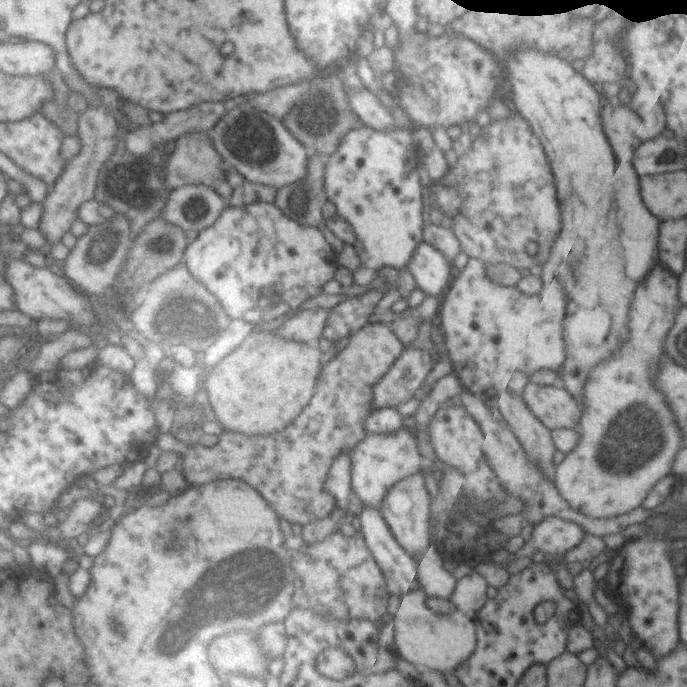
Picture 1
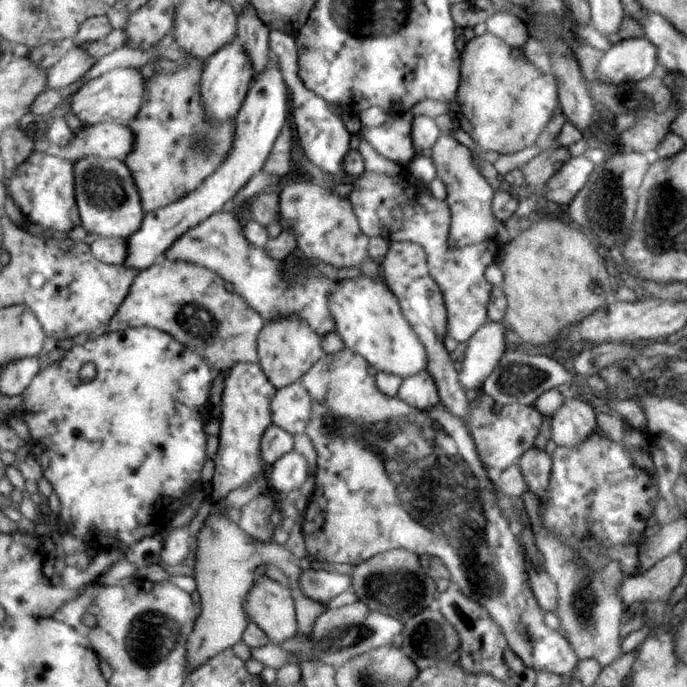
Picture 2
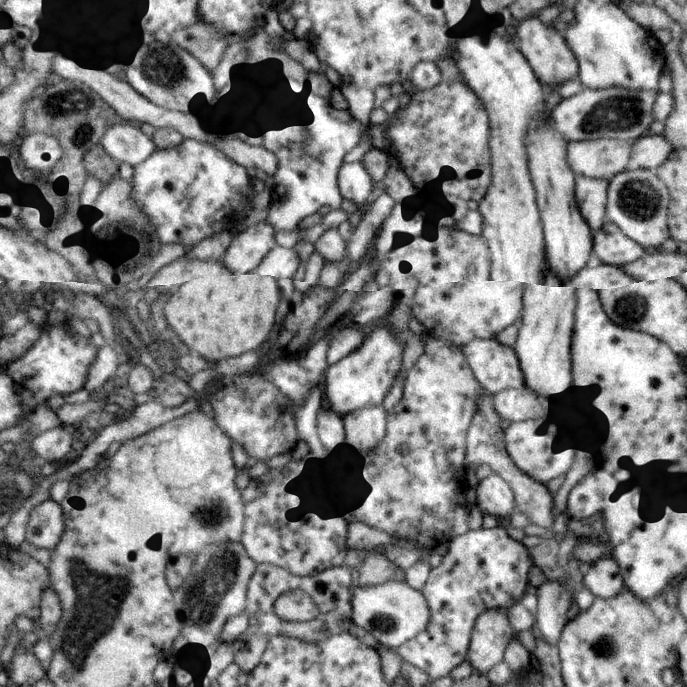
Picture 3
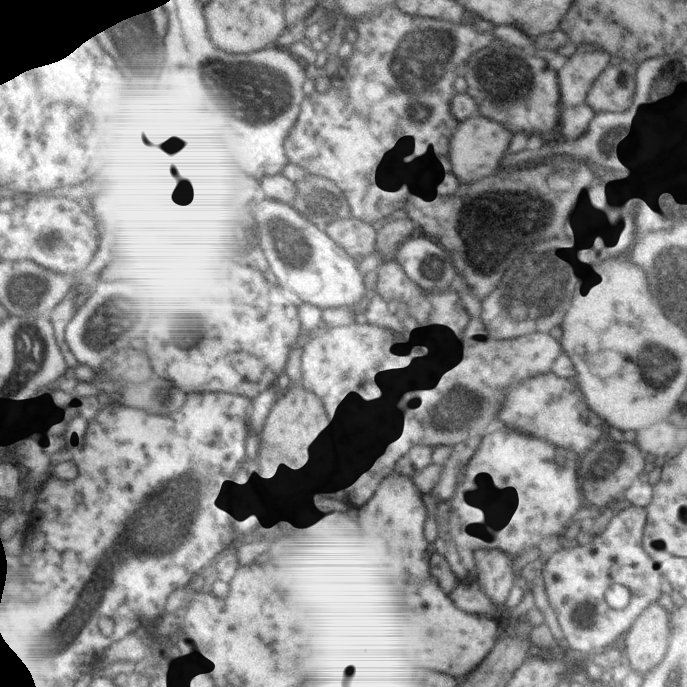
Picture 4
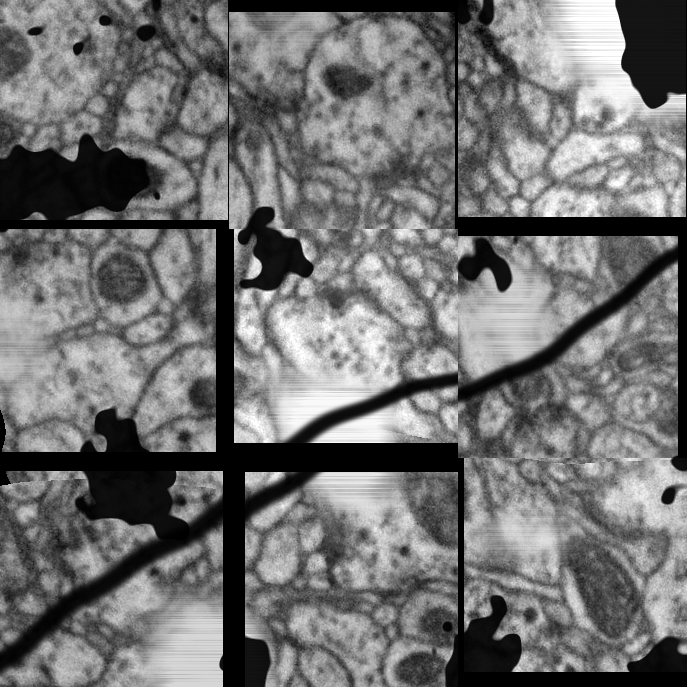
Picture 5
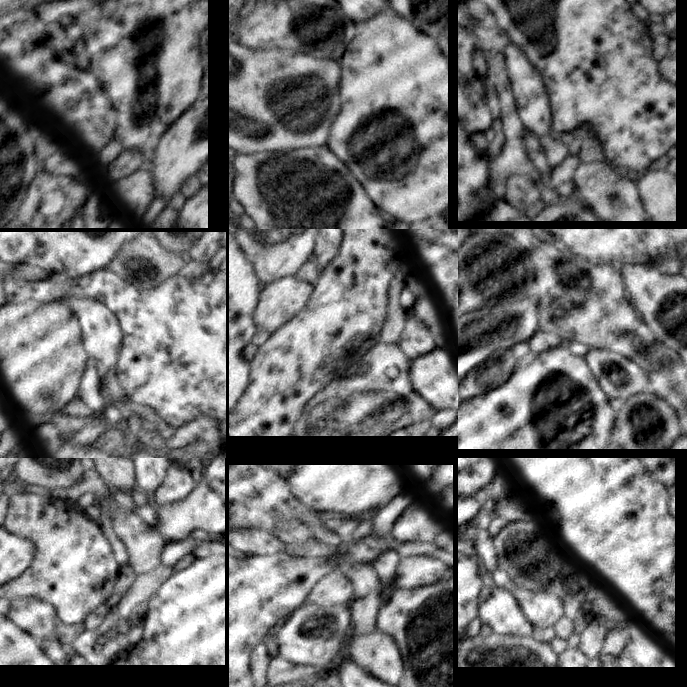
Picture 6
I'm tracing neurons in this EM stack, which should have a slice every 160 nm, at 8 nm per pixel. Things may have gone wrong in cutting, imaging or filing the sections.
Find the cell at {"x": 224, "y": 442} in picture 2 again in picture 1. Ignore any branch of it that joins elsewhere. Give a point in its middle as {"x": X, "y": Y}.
{"x": 609, "y": 242}

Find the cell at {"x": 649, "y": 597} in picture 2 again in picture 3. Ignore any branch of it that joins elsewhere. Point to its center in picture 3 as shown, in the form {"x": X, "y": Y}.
{"x": 46, "y": 525}

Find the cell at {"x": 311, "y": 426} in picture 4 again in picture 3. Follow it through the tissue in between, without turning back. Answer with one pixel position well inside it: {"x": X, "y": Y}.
{"x": 227, "y": 307}

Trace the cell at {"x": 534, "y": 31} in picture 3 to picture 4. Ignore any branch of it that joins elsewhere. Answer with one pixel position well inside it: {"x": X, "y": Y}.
{"x": 520, "y": 88}

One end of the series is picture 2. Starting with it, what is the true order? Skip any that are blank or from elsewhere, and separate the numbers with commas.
2, 5, 3, 1, 6, 4

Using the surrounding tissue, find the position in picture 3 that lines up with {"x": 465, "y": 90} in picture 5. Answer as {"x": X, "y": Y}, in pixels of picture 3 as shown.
{"x": 291, "y": 51}

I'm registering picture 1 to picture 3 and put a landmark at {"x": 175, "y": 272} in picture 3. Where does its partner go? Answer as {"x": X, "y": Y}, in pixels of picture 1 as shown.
{"x": 246, "y": 335}

